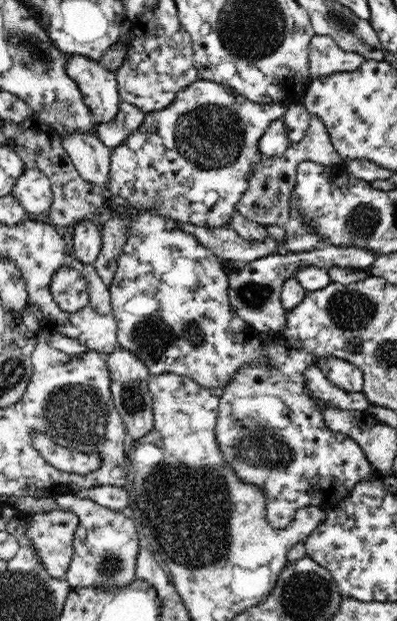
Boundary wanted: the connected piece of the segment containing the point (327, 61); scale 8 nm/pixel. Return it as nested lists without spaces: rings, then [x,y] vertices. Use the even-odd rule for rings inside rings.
[[[315,35],[309,45],[309,70],[312,80],[337,73],[356,71],[366,60],[357,53],[344,51],[328,36]]]

